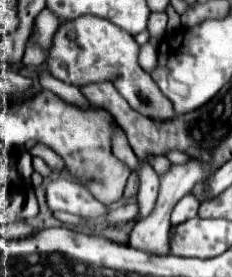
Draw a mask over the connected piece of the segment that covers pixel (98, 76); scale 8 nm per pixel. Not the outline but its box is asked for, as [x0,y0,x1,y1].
[46,16,176,120]

